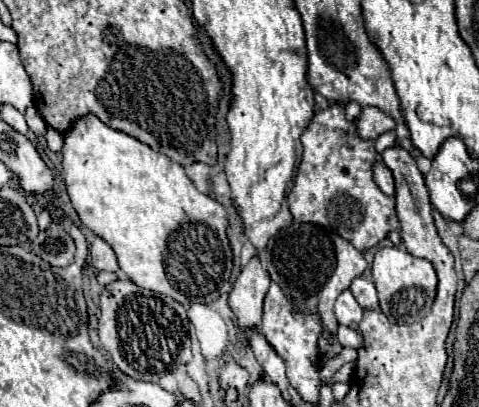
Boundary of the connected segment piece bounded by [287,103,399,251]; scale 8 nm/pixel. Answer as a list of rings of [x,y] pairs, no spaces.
[[[333,103],[319,111],[303,131],[301,143],[303,159],[287,195],[295,221],[329,227],[349,239],[359,251],[375,247],[389,231],[399,229],[395,199],[381,193],[371,177],[371,167],[375,161],[381,161],[381,155],[375,151],[373,141],[363,141],[357,135],[357,125],[345,119],[343,105]]]

